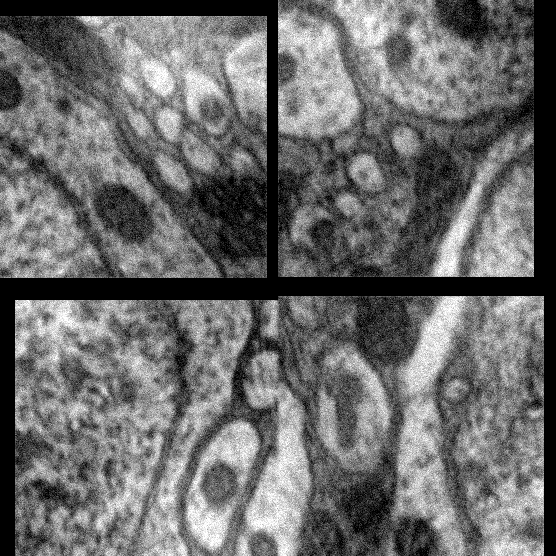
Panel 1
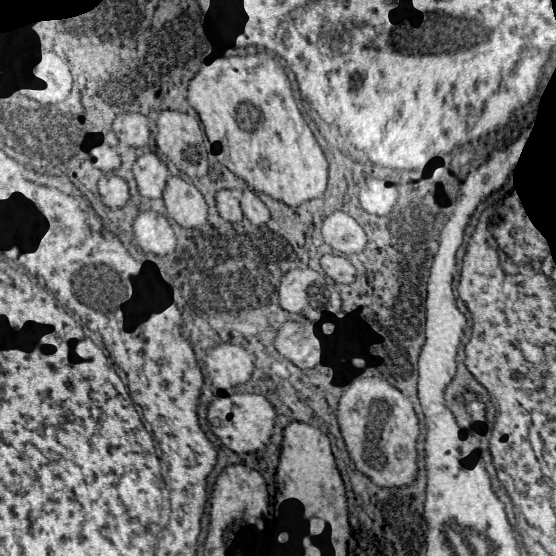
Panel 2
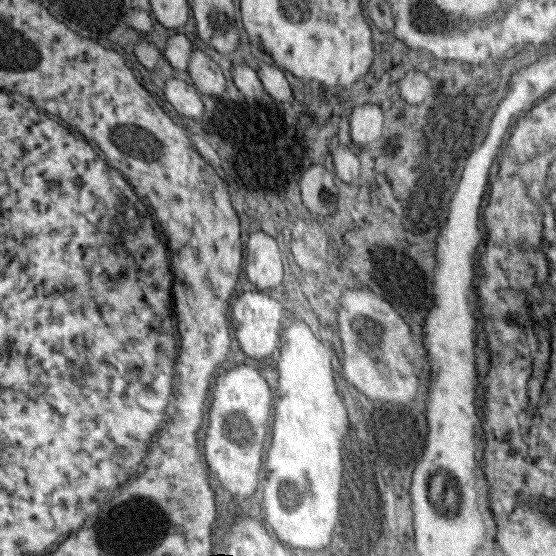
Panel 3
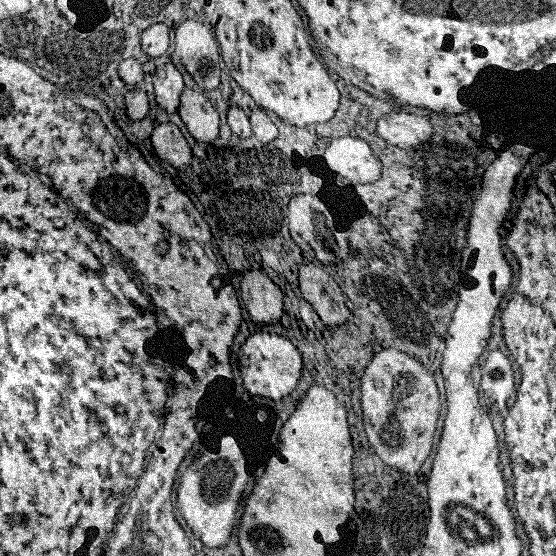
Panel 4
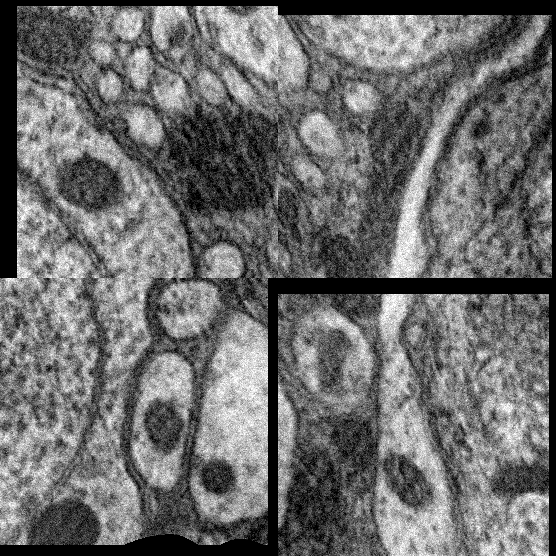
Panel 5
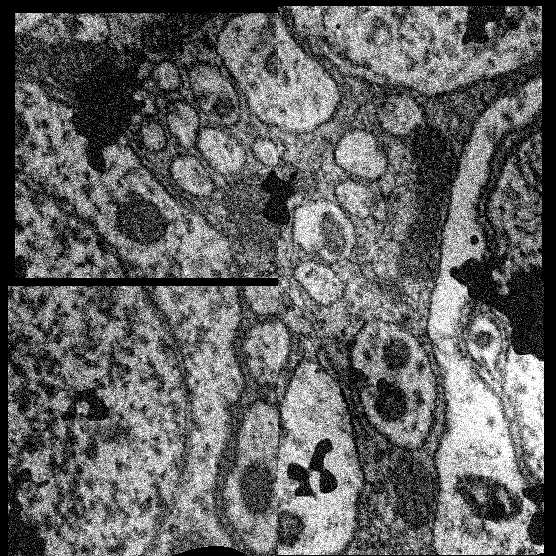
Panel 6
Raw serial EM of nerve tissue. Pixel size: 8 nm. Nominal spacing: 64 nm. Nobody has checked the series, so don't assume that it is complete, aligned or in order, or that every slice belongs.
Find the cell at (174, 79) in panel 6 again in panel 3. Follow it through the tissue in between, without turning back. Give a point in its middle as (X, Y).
(168, 2)

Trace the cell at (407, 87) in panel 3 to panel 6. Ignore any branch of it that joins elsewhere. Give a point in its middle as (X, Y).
(401, 115)

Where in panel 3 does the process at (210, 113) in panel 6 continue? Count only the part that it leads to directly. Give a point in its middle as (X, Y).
(215, 18)

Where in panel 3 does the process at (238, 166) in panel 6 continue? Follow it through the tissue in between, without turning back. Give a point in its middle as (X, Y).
(208, 78)

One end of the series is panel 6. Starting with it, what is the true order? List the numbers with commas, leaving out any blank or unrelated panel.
6, 4, 2, 5, 1, 3

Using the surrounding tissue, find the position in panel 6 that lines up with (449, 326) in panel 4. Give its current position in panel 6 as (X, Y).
(431, 293)

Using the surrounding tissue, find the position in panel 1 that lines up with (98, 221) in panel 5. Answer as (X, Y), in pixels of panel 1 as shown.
(135, 256)

